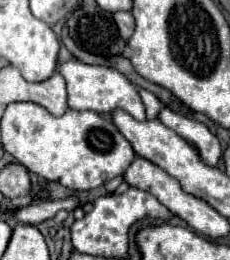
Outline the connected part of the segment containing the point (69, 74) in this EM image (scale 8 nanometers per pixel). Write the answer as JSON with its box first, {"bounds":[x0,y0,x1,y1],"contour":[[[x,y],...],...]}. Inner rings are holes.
{"bounds":[59,58,145,120],"contour":[[[71,58],[63,64],[59,64],[59,74],[67,82],[67,102],[73,110],[93,110],[109,114],[113,108],[121,108],[129,112],[135,120],[145,120],[145,108],[141,104],[141,98],[135,90],[135,86],[115,68],[99,66],[99,64],[85,64],[77,58]]]}

